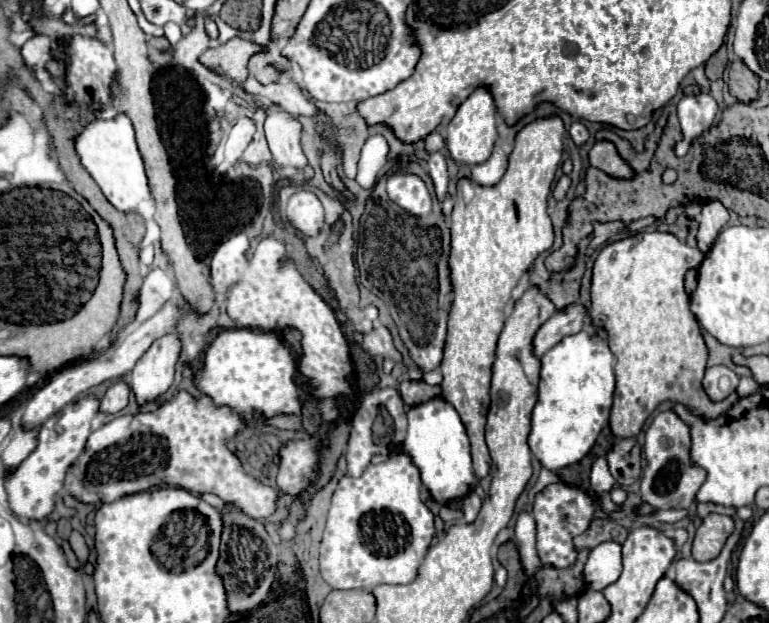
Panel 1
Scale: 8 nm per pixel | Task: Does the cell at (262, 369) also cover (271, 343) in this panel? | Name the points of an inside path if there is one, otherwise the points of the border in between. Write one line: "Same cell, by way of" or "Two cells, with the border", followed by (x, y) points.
Same cell, by way of (264, 370)

